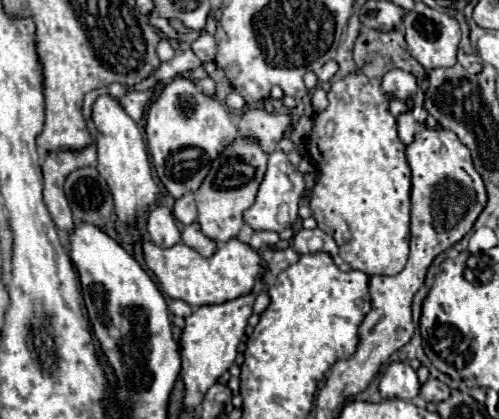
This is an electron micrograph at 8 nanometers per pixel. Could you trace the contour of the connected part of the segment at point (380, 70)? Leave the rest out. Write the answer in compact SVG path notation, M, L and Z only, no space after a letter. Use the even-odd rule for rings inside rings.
M364 28L354 44L354 62L368 78L380 78L390 68L422 76L422 68L418 68L418 62L406 52L404 46L406 40L400 30L382 34L378 30Z

